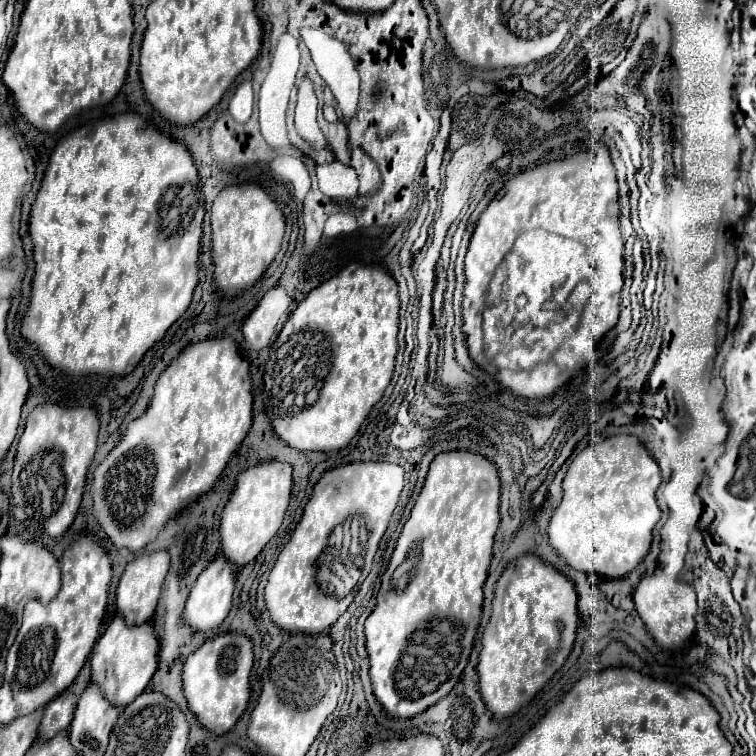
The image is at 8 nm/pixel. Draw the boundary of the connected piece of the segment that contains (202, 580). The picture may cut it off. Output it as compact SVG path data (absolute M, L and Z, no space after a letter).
M219 555L193 585L183 609L183 623L195 631L209 631L219 627L231 609L233 589L235 589L235 567L223 555Z

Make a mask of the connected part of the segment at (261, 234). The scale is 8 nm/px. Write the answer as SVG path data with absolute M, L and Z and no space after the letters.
M245 183L225 187L211 209L213 279L221 293L239 295L265 273L281 249L285 219L277 203L259 185Z

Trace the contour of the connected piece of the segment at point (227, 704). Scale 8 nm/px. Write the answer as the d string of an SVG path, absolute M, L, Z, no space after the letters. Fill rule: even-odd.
M223 633L205 641L191 653L183 667L183 695L199 723L213 735L235 727L249 701L249 673L253 667L253 643L241 633Z

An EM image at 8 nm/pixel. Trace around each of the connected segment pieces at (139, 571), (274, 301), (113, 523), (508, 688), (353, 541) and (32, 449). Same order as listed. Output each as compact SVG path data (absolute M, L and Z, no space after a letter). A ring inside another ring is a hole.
M157 551L157 553L145 553L141 557L135 557L135 561L127 563L119 585L117 585L117 611L125 619L127 625L141 625L147 623L157 607L159 593L163 579L169 571L169 553L167 551Z
M273 287L265 293L265 297L259 301L259 305L247 317L241 329L247 349L261 351L269 345L275 327L281 315L287 311L287 307L289 307L289 297L281 287Z
M221 337L193 343L171 361L155 385L147 411L127 425L123 439L95 467L93 473L93 515L113 547L129 549L133 553L143 549L159 535L167 521L177 517L189 503L197 501L215 485L251 427L251 405L253 395L249 363L239 355L233 339ZM203 459L205 467L201 469L199 465Z
M523 555L507 565L495 587L493 613L483 631L483 649L477 663L479 693L495 719L505 719L517 713L563 667L573 649L577 619L577 593L573 583L565 575L543 563L537 555Z
M387 461L349 463L325 471L325 475L313 487L313 495L305 505L303 517L295 527L289 543L283 547L265 585L265 603L275 625L291 633L315 635L329 629L341 617L341 613L347 611L347 607L351 605L351 601L359 591L359 585L371 571L373 557L377 553L383 533L389 527L401 489L403 489L403 469Z
M39 405L25 423L25 431L19 439L15 467L13 467L13 515L29 531L41 531L53 539L61 537L73 523L87 469L97 449L99 415L89 407L59 407Z

